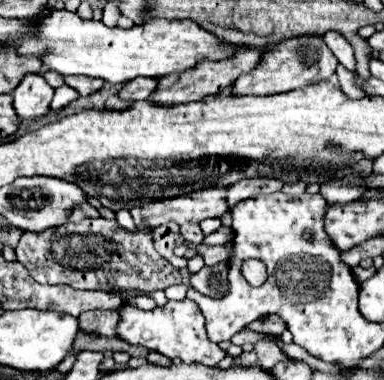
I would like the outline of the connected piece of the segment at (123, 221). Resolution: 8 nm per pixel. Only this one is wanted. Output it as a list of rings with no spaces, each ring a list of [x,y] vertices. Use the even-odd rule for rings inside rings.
[[[121,209],[116,213],[116,221],[121,228],[125,228],[130,232],[134,232],[137,229],[132,216],[126,209]]]

